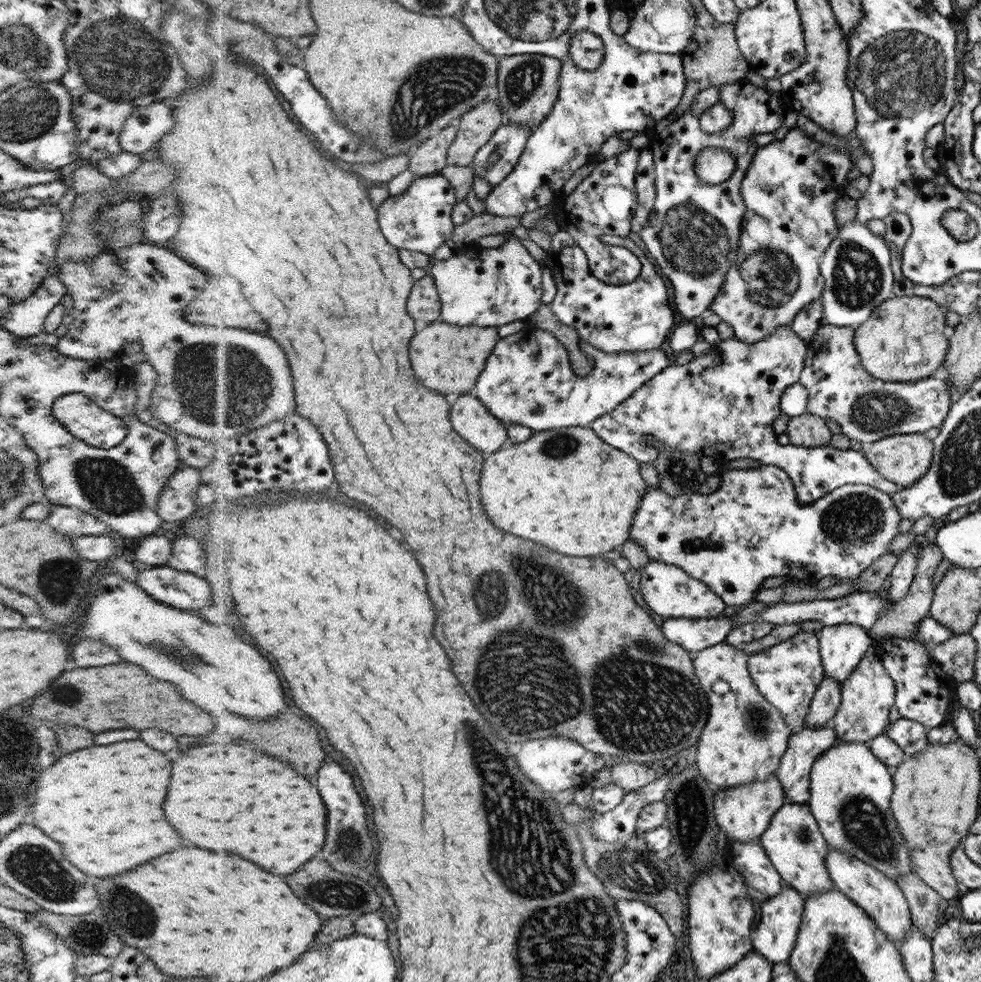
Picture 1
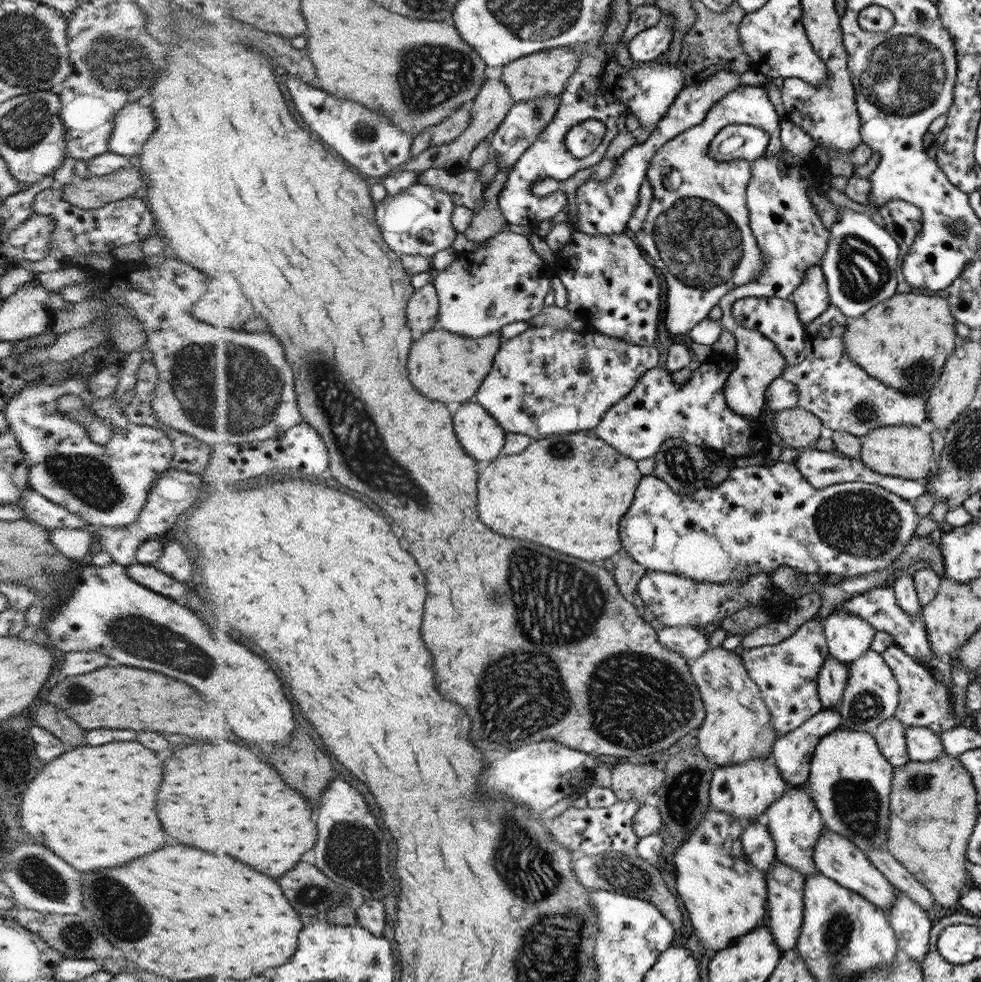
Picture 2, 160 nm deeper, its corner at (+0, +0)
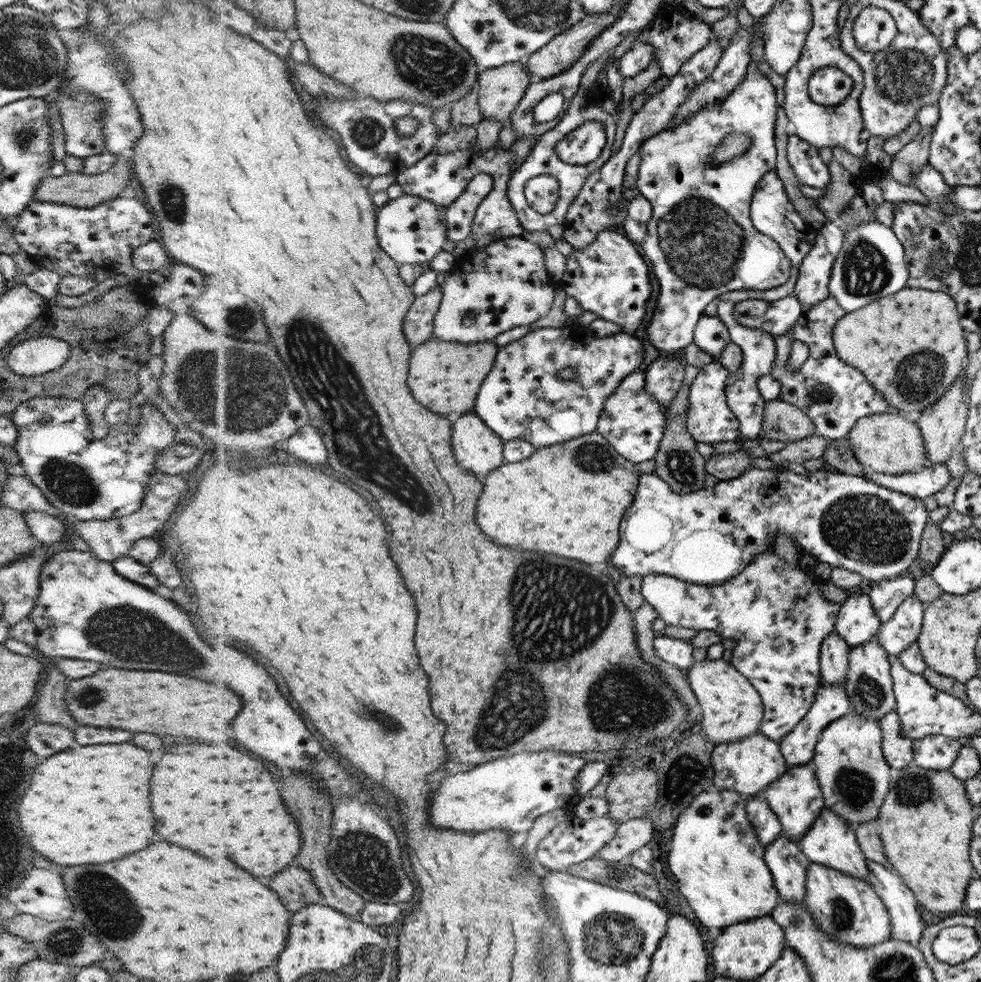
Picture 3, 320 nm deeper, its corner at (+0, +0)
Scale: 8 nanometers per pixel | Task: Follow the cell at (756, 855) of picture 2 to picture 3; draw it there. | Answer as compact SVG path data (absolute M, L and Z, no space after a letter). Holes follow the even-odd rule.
M762 796L747 800L747 817L750 818L751 825L759 836L764 848L768 848L770 842L774 842L782 833L782 826L766 800Z

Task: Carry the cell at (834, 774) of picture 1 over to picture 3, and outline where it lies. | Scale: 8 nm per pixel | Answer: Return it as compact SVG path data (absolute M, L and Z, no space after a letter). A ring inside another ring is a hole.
M850 711L832 722L815 746L815 756L810 764L816 771L824 804L854 829L877 822L888 795L892 768L887 763L882 742L879 721Z

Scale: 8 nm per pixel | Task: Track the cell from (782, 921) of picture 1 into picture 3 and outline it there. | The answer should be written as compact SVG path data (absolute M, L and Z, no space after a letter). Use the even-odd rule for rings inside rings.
M780 834L768 844L766 854L780 902L795 905L806 898L807 867L812 864L801 845Z

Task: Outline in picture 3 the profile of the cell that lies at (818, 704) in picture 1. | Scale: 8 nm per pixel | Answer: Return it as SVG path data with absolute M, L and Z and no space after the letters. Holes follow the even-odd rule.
M835 630L827 636L820 654L822 683L845 684L850 649L848 643Z

